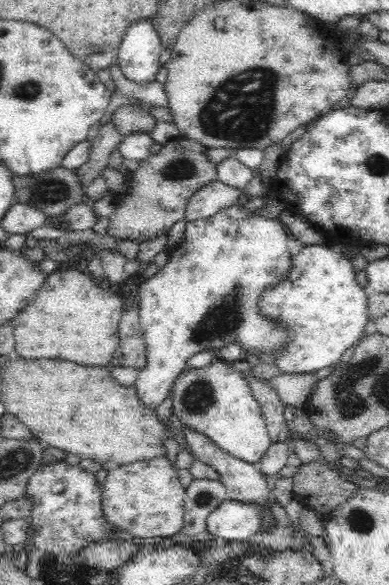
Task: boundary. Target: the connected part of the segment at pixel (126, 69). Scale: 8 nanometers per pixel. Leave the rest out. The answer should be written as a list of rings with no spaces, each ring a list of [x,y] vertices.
[[[152,18],[136,21],[128,27],[117,55],[117,65],[130,82],[146,84],[160,73],[161,37]]]

